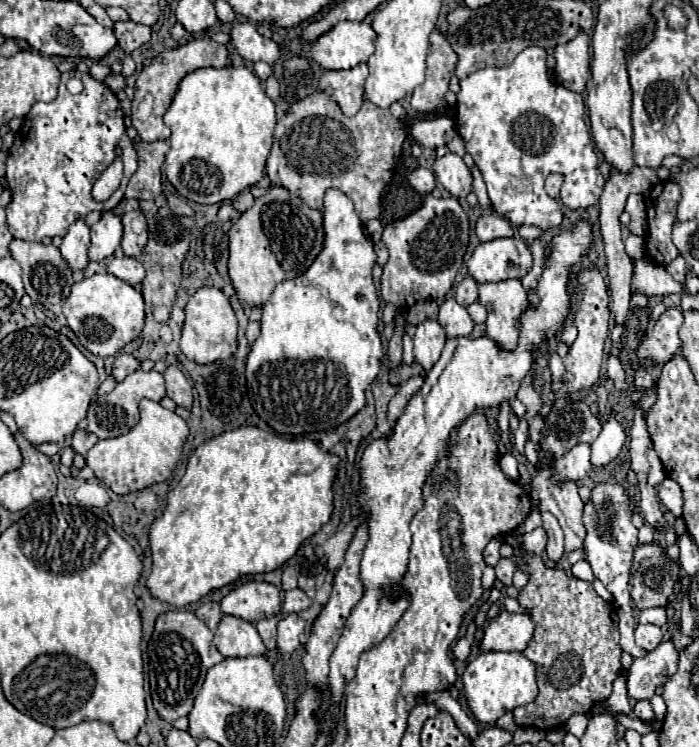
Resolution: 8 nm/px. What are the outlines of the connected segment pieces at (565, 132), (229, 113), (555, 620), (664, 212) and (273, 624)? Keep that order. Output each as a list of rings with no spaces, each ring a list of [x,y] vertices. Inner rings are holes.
[[[527,47],[511,65],[485,67],[461,81],[461,91],[457,93],[457,133],[465,143],[465,151],[473,155],[475,165],[483,175],[495,213],[507,217],[515,227],[531,225],[545,231],[561,225],[561,204],[557,199],[545,195],[543,189],[543,181],[549,173],[560,173],[564,182],[570,183],[561,187],[561,201],[569,209],[595,205],[601,197],[605,179],[597,169],[599,159],[593,151],[589,127],[585,123],[583,97],[561,87],[561,83],[549,77],[545,67],[545,49],[541,47]]]
[[[209,67],[189,73],[179,83],[179,91],[175,93],[173,103],[165,113],[165,125],[171,129],[171,149],[167,153],[163,169],[169,183],[177,189],[179,195],[195,203],[221,203],[233,199],[243,189],[253,187],[263,179],[276,123],[273,101],[267,97],[255,73],[247,67]]]
[[[529,557],[529,583],[519,591],[517,601],[527,609],[535,625],[535,633],[525,647],[523,655],[535,663],[539,695],[533,703],[515,709],[513,719],[519,727],[533,727],[551,731],[563,727],[567,719],[575,713],[585,713],[591,707],[603,703],[611,695],[613,681],[621,673],[621,647],[619,647],[619,631],[617,631],[617,613],[615,607],[601,599],[589,581],[581,581],[565,575],[561,569],[551,569],[543,563],[541,557]]]
[[[673,181],[657,183],[647,195],[647,257],[653,263],[667,265],[679,255],[677,247],[671,243],[671,227],[679,199],[681,191]]]
[[[279,615],[275,617],[267,617],[267,619],[261,619],[257,623],[257,631],[265,643],[267,649],[275,649],[275,633],[277,633],[277,623],[279,623]]]

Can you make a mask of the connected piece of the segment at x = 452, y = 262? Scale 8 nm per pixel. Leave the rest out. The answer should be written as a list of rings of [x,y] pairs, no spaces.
[[[425,197],[421,209],[409,217],[385,227],[383,243],[389,249],[389,261],[383,265],[381,297],[393,303],[397,311],[407,311],[417,299],[443,299],[461,269],[469,241],[469,221],[461,203],[453,197]]]

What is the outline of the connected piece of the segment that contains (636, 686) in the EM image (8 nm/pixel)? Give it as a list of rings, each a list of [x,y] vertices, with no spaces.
[[[671,639],[657,645],[647,657],[635,659],[627,675],[627,691],[635,701],[651,699],[655,689],[677,673],[679,649]]]

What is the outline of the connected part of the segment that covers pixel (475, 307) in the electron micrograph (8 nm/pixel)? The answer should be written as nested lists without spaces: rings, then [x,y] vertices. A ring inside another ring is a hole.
[[[478,301],[467,308],[468,313],[476,324],[484,323],[487,319],[487,310]]]

